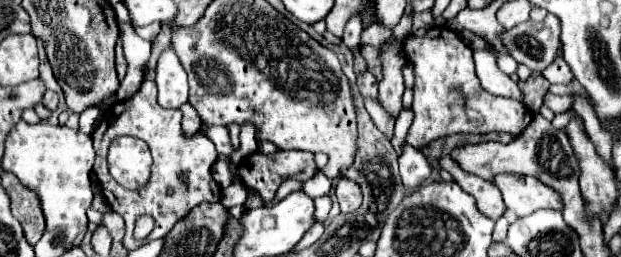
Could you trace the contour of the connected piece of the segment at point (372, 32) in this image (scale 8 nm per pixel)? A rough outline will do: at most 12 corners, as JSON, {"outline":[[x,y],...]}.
{"outline":[[378,25],[362,31],[362,45],[380,47],[396,37],[388,29],[378,33]]}

